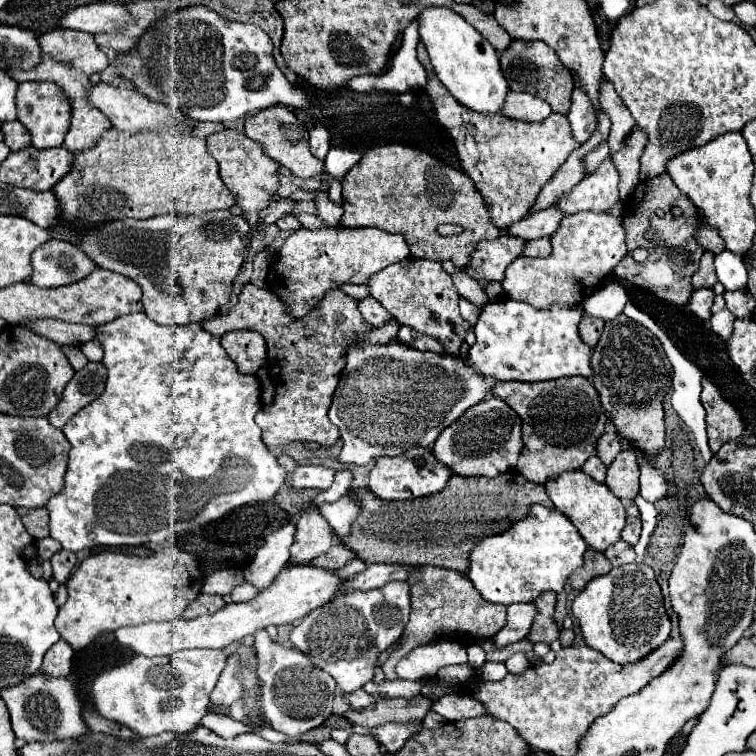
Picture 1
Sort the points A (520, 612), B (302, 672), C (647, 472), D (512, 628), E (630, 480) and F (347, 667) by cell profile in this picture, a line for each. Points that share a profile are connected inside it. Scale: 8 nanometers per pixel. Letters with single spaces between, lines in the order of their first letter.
A D
B
C
E
F

